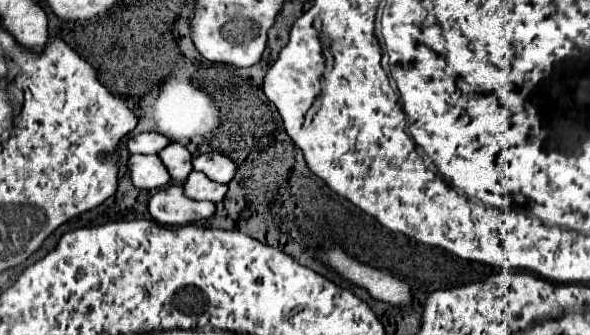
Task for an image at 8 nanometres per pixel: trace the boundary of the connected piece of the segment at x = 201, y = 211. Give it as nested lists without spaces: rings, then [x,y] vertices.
[[[169,185],[151,197],[149,213],[163,225],[187,225],[209,219],[215,211],[215,203],[193,201],[183,193],[183,187]]]

